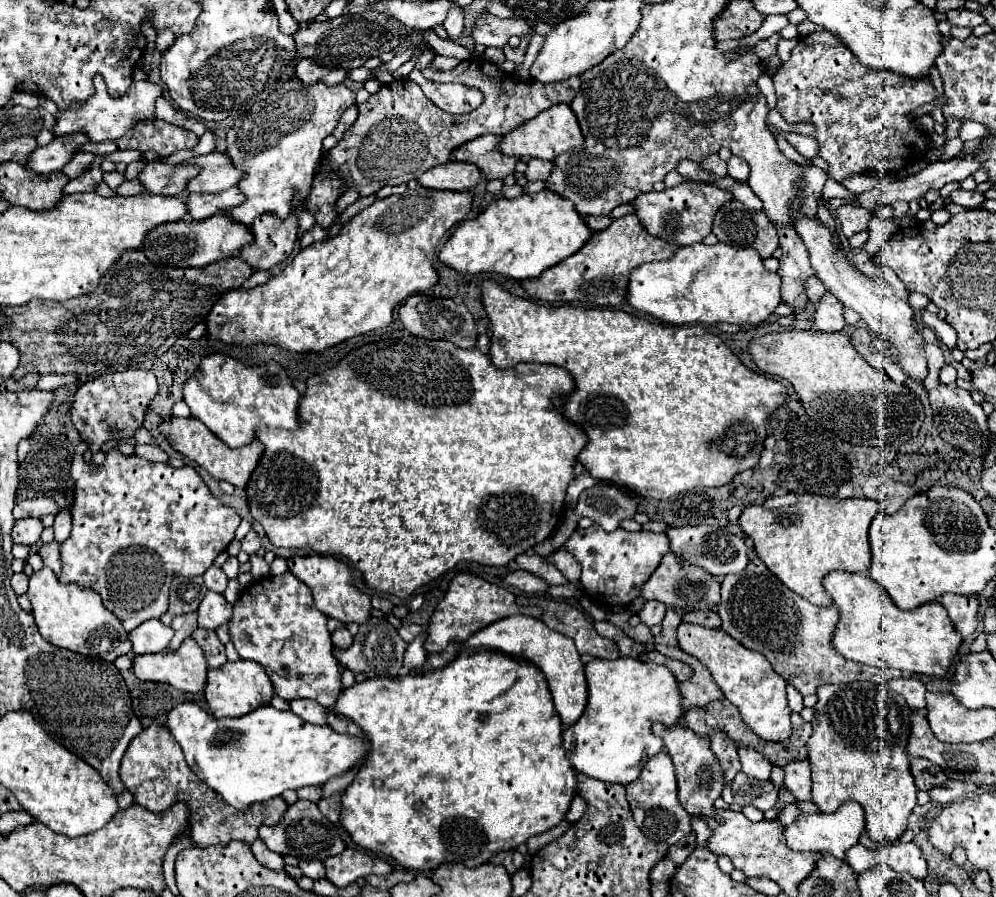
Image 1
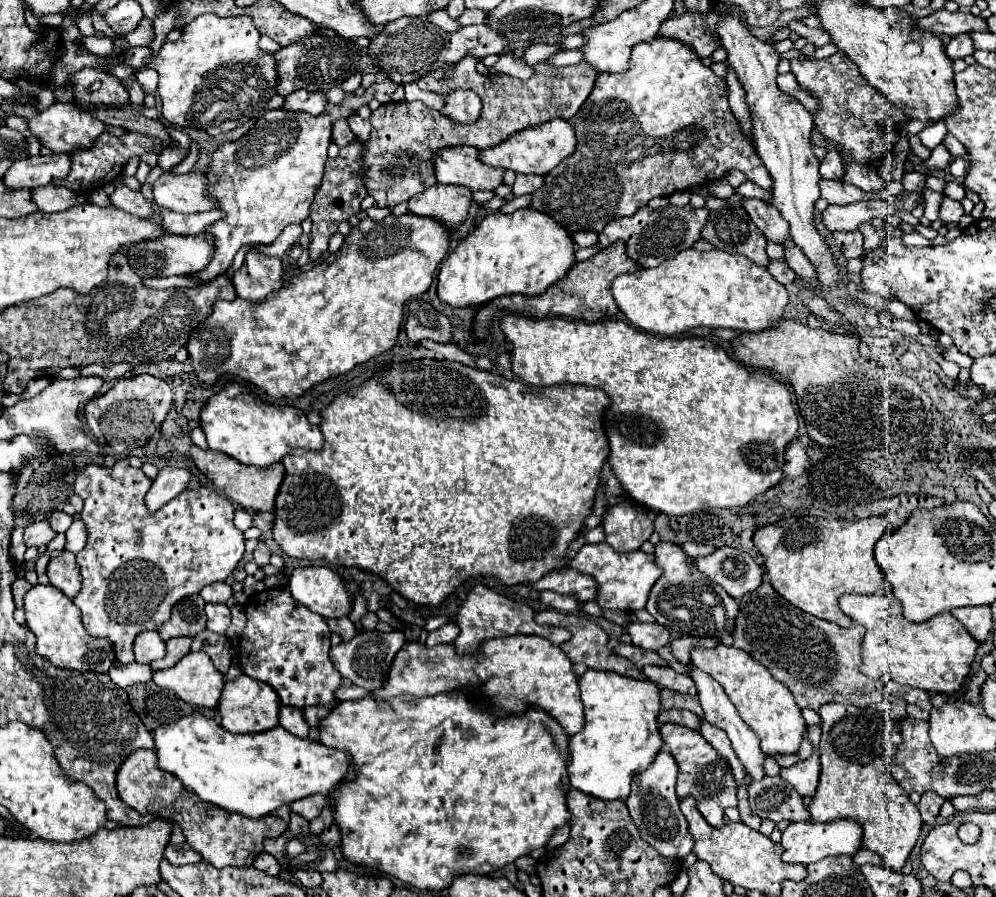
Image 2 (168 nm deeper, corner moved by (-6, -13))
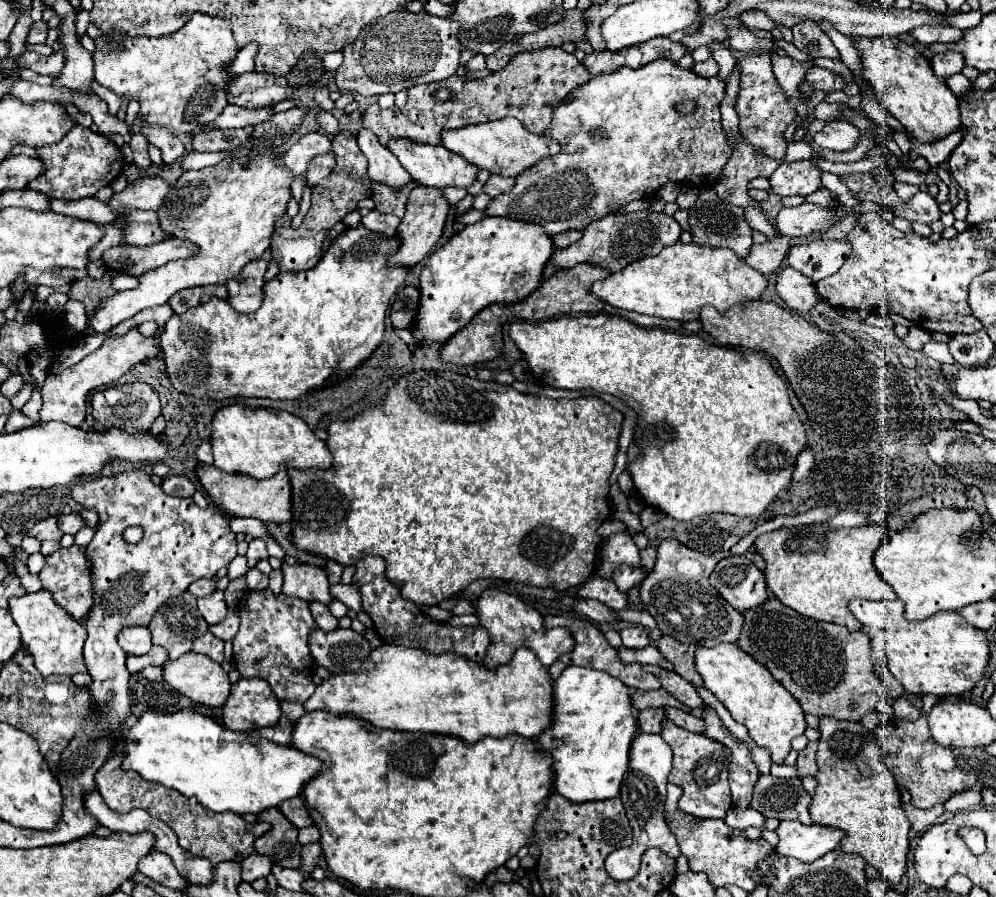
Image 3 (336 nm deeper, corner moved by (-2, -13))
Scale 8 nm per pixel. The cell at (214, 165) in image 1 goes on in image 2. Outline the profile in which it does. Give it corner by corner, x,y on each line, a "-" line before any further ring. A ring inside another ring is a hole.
163,173
153,183
153,197
159,207
179,213
211,211
217,207
205,193
203,173

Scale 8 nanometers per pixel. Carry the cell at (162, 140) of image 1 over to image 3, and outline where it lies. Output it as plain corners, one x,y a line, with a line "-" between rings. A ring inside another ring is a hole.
75,125
59,143
37,149
45,163
45,173
29,183
31,189
47,193
53,199
83,199
93,197
101,187
111,185
125,165
121,151
105,135
93,133
83,125

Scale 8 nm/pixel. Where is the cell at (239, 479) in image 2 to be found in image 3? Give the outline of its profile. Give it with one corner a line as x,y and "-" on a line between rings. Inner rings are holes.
199,463
197,477
211,501
231,517
255,517
263,523
291,521
291,485
287,471
279,471
271,479
247,479
247,475
227,475
215,465

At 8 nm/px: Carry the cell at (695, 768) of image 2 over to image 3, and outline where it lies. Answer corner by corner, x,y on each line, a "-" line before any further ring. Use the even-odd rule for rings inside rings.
669,719
661,723
661,729
663,729
661,737
673,749
673,769
669,773
669,783
675,783
683,789
683,797
679,799
679,809
699,819
723,819
727,809
731,807
731,791
727,783
729,749
705,735
691,733
671,723

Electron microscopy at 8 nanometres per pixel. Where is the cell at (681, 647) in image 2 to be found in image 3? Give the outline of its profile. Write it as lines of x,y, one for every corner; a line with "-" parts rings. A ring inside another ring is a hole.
663,635
659,639
659,651
663,653
665,659
669,659
675,667
675,673
679,673
683,679
691,681
693,685
703,685
701,675
695,671
693,667
693,659
695,659
695,645
685,645
681,641
677,641
675,637
667,637

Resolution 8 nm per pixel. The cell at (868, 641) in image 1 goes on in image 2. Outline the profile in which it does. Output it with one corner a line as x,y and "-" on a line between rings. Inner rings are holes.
843,595
839,605
845,615
867,629
861,643
861,669
867,677
897,681
927,693
951,695
963,687
979,649
979,641
971,639
967,629
949,611
917,625
903,617
901,601
893,595

